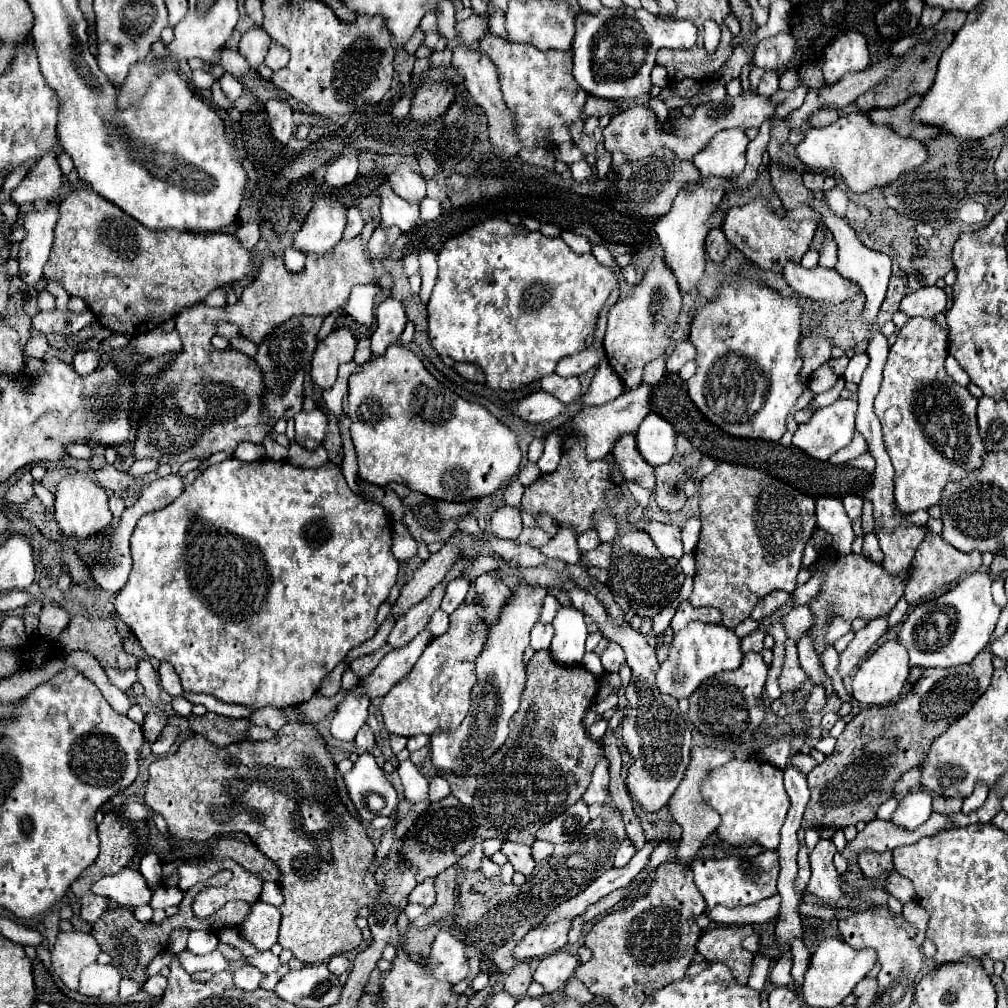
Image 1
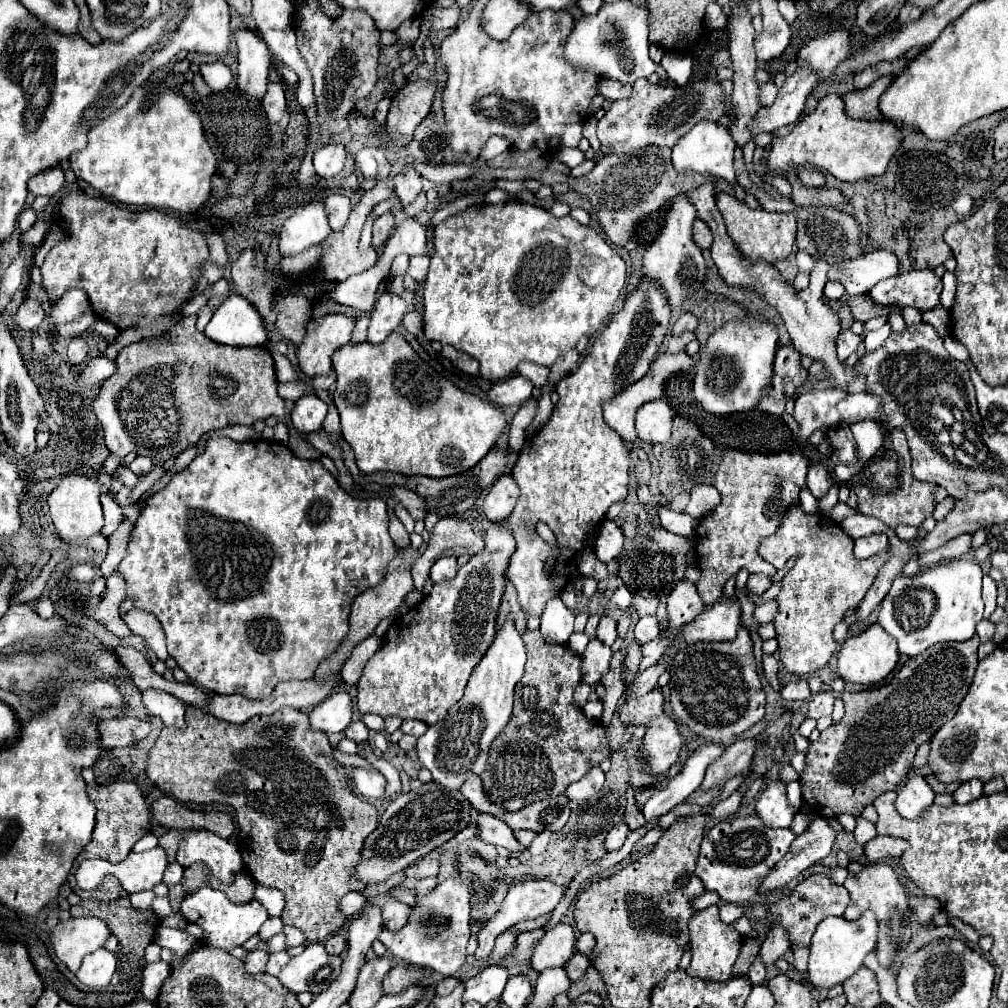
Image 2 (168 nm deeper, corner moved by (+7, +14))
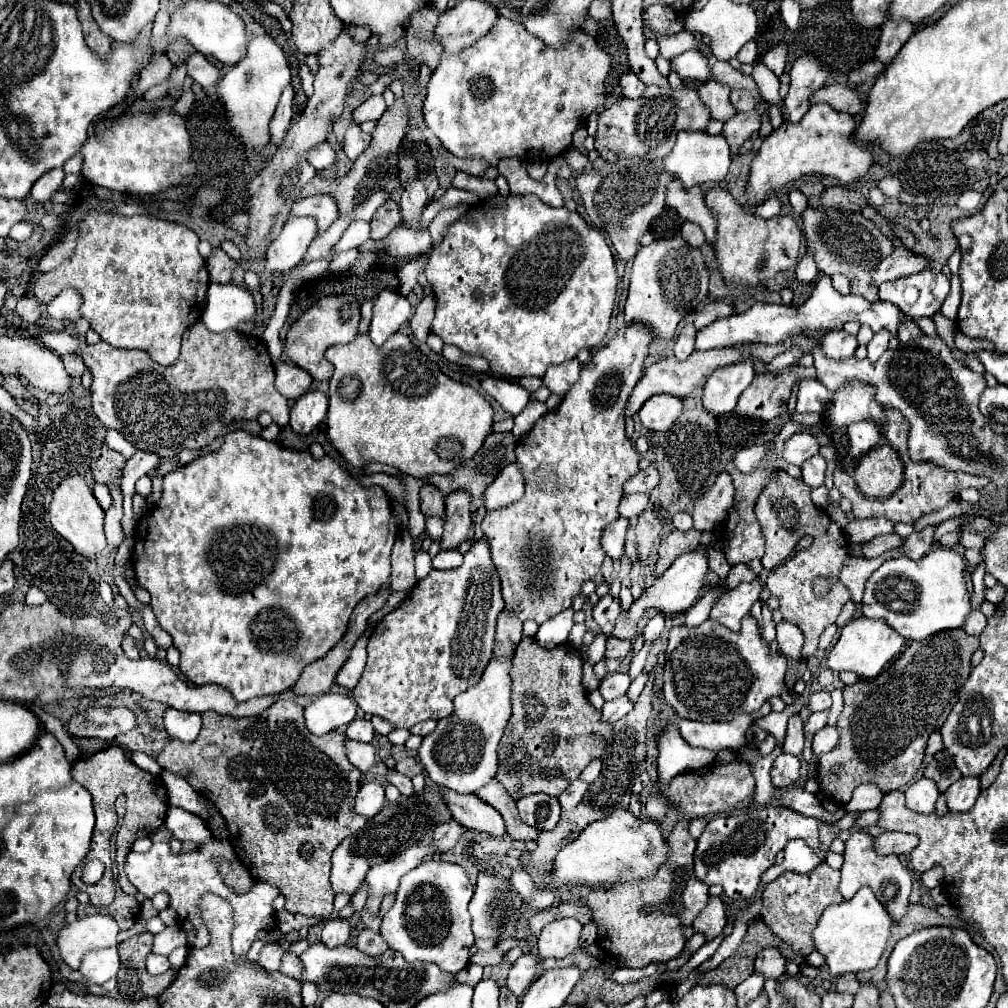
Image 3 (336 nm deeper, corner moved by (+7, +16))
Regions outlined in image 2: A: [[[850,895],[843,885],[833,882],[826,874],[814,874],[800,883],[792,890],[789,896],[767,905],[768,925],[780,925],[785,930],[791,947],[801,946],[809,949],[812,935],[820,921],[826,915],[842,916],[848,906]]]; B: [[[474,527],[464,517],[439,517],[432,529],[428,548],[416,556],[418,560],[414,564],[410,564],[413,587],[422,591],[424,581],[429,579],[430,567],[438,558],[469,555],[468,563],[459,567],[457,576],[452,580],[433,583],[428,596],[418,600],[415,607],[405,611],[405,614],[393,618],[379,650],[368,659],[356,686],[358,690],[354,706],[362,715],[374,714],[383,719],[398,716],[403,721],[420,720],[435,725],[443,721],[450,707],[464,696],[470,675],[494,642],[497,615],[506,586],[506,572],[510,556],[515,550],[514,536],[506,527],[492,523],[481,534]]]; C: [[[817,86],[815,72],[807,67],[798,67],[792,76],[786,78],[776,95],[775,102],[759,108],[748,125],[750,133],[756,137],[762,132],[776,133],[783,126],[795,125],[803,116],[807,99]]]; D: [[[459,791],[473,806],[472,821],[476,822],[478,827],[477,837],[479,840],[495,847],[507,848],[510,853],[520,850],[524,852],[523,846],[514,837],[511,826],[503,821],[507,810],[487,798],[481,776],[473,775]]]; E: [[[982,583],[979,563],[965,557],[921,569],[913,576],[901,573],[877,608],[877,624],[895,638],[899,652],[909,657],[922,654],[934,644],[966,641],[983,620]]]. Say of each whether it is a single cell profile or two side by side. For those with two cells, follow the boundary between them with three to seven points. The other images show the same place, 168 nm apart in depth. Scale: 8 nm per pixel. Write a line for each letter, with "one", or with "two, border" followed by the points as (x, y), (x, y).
A: one
B: two, border (482, 533), (482, 548), (469, 557)
C: one
D: two, border (473, 810), (489, 812), (502, 819)
E: one

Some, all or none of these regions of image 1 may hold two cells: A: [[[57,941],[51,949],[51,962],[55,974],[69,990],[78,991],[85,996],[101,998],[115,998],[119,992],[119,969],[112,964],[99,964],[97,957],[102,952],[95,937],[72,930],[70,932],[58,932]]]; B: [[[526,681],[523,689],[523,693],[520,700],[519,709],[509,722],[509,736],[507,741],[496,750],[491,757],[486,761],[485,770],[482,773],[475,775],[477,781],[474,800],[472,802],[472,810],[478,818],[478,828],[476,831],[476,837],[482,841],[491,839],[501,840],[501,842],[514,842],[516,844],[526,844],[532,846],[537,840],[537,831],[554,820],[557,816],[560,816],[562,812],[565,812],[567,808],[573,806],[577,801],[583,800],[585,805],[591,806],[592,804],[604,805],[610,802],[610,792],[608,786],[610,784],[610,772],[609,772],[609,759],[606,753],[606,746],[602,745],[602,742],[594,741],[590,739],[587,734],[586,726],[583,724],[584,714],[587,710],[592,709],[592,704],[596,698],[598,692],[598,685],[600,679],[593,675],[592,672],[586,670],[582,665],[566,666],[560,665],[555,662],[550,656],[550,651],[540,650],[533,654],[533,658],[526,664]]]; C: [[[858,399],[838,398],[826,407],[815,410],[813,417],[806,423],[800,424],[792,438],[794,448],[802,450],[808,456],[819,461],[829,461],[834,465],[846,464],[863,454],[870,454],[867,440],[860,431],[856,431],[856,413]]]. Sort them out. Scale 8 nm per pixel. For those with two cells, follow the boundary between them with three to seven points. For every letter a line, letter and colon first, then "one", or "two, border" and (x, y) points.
A: two, border (95, 962), (92, 961), (80, 972), (77, 983), (78, 990)
B: two, border (601, 744), (599, 747), (599, 758), (592, 769), (591, 778), (581, 796), (582, 799)
C: two, border (855, 430), (850, 442), (838, 450), (829, 460)

